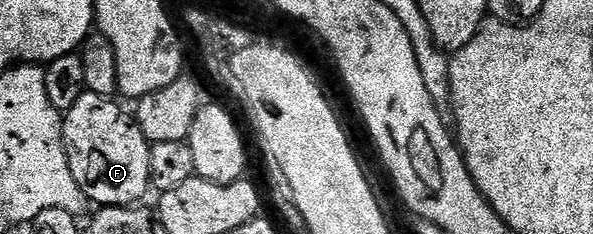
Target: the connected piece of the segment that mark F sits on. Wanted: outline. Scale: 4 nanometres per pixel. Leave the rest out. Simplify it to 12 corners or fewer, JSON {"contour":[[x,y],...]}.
{"contour":[[117,99],[62,118],[72,178],[98,206],[151,191],[150,143]]}

